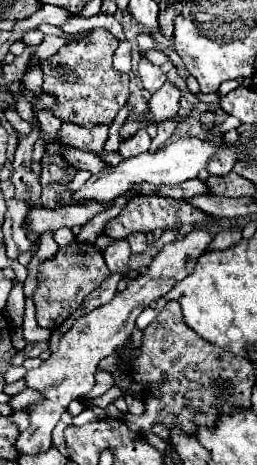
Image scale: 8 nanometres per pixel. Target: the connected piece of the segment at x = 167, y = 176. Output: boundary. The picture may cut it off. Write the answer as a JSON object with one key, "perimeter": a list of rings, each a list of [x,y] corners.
{"perimeter":[[[176,138],[174,142],[166,144],[164,148],[160,148],[158,152],[146,152],[146,154],[138,154],[136,158],[130,160],[122,160],[118,166],[108,166],[104,172],[90,176],[90,180],[72,194],[74,202],[88,202],[88,200],[96,200],[96,202],[112,202],[114,198],[126,194],[128,190],[132,190],[132,186],[148,182],[154,186],[164,186],[164,184],[180,184],[186,180],[196,178],[196,174],[206,168],[206,162],[210,160],[210,156],[214,152],[218,152],[220,146],[214,146],[206,140],[198,140],[198,138]]]}

